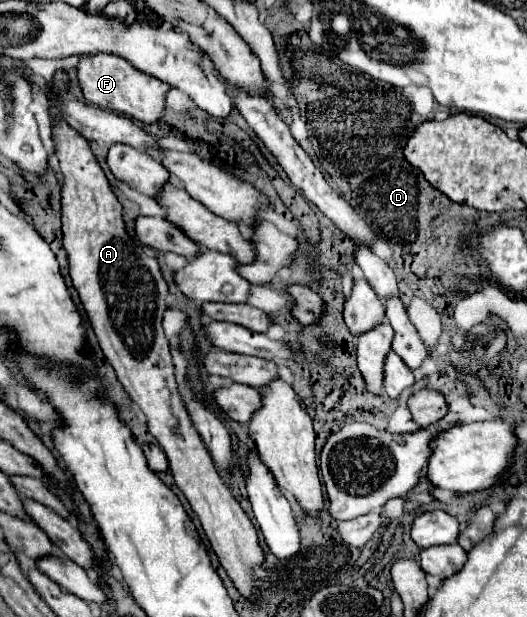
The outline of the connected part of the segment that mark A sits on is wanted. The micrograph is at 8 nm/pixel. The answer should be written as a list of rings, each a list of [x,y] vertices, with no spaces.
[[[51,114],[53,120],[53,142],[55,142],[55,156],[59,158],[61,172],[63,172],[63,188],[61,188],[61,204],[63,204],[63,248],[69,256],[69,276],[73,280],[73,288],[79,292],[79,298],[85,306],[87,318],[95,330],[95,336],[99,340],[99,346],[105,354],[105,358],[111,362],[119,382],[123,384],[129,398],[139,406],[139,410],[147,418],[149,432],[155,436],[159,446],[163,448],[169,470],[175,478],[177,488],[185,494],[189,500],[193,512],[199,516],[201,526],[215,550],[215,554],[221,560],[221,566],[227,570],[229,578],[235,580],[237,590],[243,596],[253,596],[253,566],[259,566],[263,562],[263,552],[257,542],[257,532],[239,506],[239,502],[233,498],[231,490],[225,486],[225,482],[219,478],[211,456],[207,454],[207,448],[203,440],[199,438],[195,426],[191,424],[191,418],[187,414],[187,408],[181,400],[177,378],[175,378],[175,366],[171,356],[169,340],[163,332],[163,312],[167,310],[167,284],[161,276],[155,250],[145,248],[137,242],[133,242],[123,224],[121,204],[117,196],[111,192],[109,180],[105,178],[101,166],[97,164],[87,140],[75,132],[67,122],[63,122],[57,114]]]

